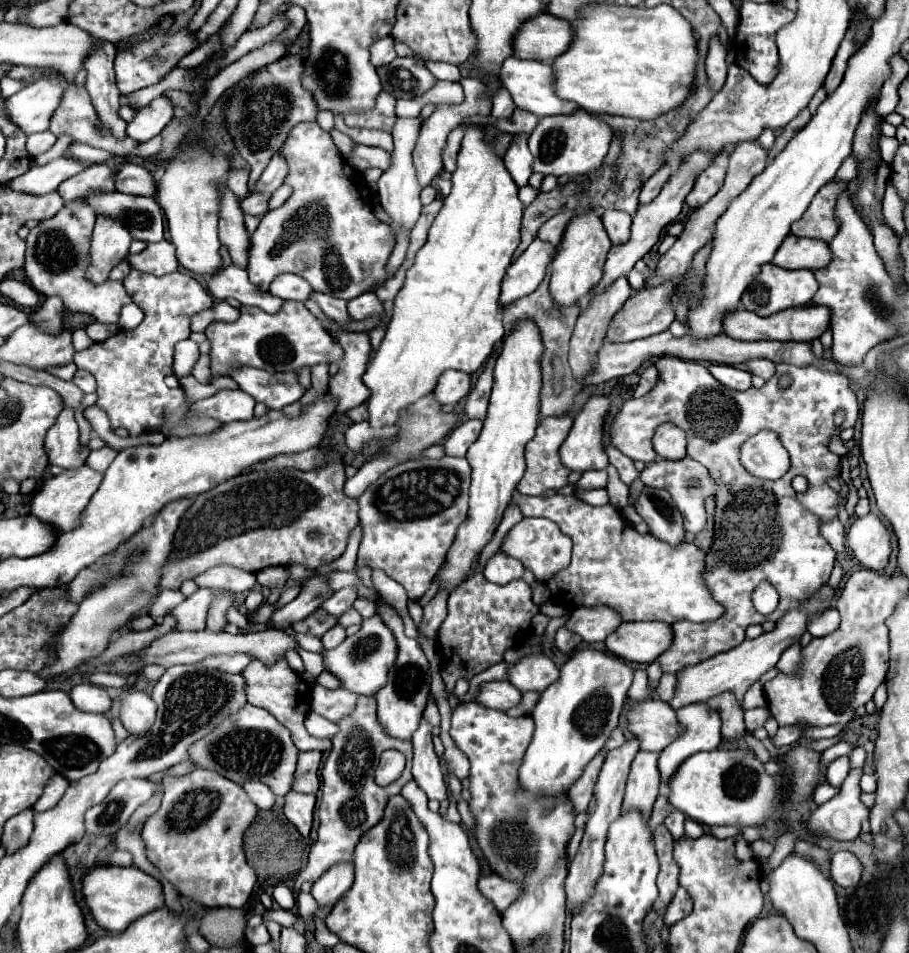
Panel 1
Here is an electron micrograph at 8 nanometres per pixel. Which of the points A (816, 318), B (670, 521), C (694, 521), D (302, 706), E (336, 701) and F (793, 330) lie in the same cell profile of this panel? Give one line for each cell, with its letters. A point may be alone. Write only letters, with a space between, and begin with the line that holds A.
A F
B
C
D
E

